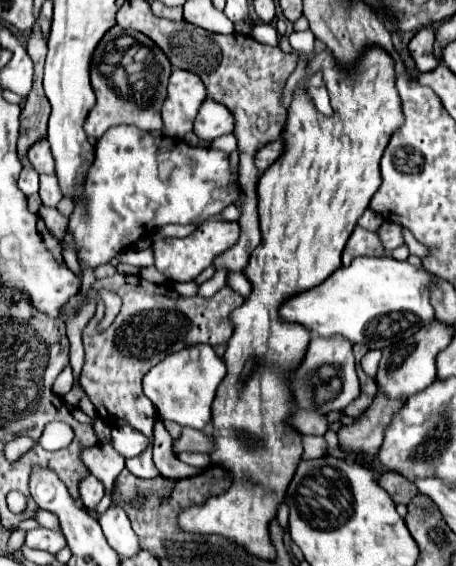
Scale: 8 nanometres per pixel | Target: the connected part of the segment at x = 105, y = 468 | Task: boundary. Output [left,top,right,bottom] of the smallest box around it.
[82,444,124,517]

